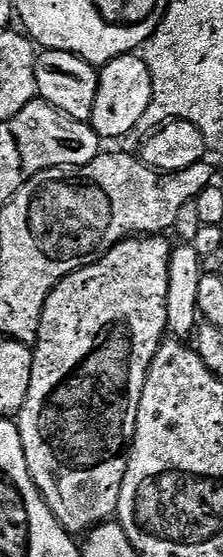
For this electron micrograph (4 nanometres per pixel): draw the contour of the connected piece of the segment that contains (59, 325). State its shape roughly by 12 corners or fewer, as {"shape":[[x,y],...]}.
{"shape":[[173,245],[45,299],[17,424],[72,535],[116,516]]}

